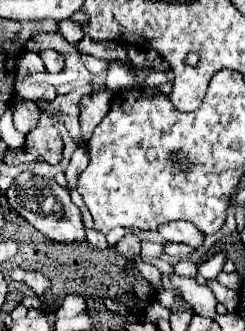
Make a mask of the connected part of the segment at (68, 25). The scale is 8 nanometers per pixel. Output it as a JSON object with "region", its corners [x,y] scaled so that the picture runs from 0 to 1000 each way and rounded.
{"region":[[[298,57],[249,63],[249,69],[241,69],[241,88],[249,88],[249,106],[257,106],[290,136],[314,136],[314,124],[331,124],[331,112],[343,112],[331,76],[322,76],[314,63],[298,63]]]}

